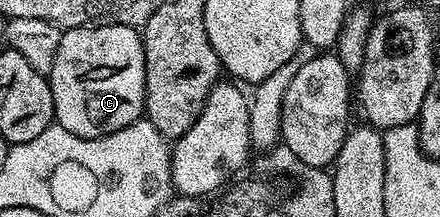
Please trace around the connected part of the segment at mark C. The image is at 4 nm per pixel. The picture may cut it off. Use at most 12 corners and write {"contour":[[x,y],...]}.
{"contour":[[64,30],[55,122],[105,137],[144,118],[140,32]]}

